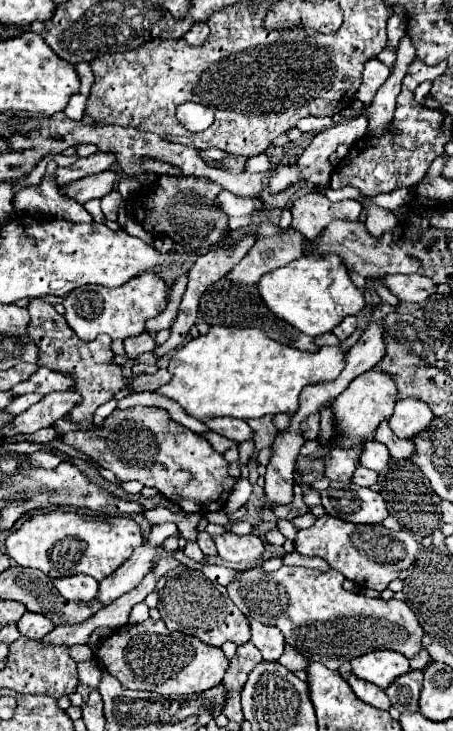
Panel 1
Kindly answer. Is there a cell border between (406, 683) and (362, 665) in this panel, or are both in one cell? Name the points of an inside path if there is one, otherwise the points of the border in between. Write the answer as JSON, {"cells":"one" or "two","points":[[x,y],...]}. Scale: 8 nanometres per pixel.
{"cells":"two","points":[[385,691],[389,684],[401,676],[401,674],[411,670],[423,671]]}

